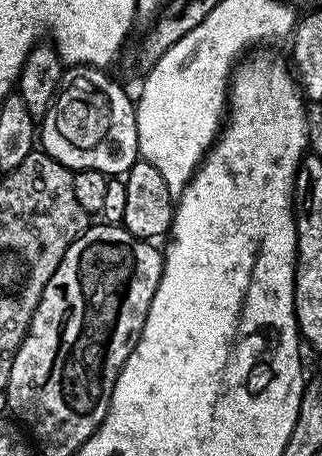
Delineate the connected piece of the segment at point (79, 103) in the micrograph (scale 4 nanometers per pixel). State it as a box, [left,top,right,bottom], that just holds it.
[39,70,139,178]

